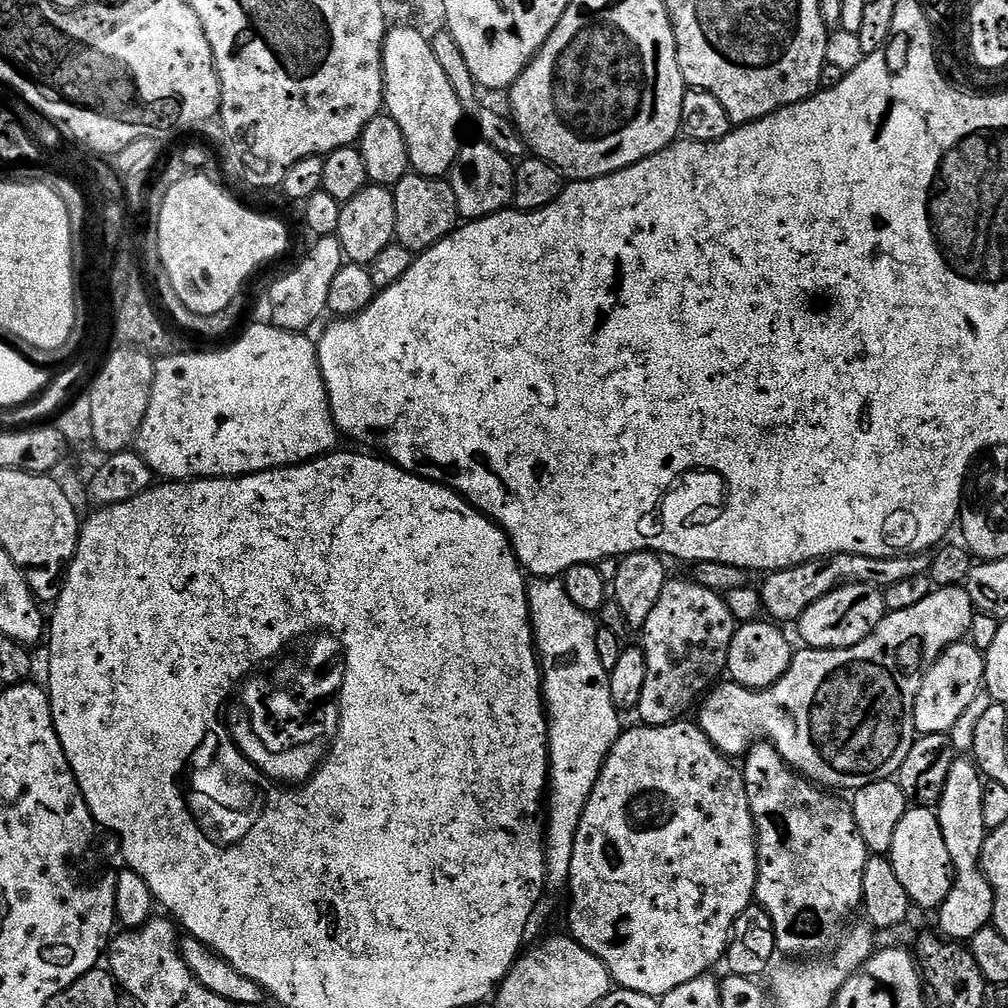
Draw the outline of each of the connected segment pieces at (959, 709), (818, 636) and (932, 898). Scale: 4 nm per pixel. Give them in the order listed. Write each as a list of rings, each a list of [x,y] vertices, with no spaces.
[[[968,643],[949,644],[932,660],[932,669],[930,664],[923,673],[915,695],[914,718],[917,733],[948,734],[954,722],[958,722],[970,702],[984,688],[984,652]]]
[[[845,584],[814,602],[800,615],[798,629],[803,642],[810,648],[852,648],[860,644],[884,619],[884,593],[867,584]]]
[[[912,806],[898,822],[898,830],[894,830],[894,842],[890,853],[892,869],[898,874],[898,882],[902,882],[902,890],[906,890],[909,901],[920,908],[939,909],[944,899],[950,894],[954,873],[950,862],[950,850],[946,850],[946,838],[942,838],[942,826],[940,817],[931,807]]]

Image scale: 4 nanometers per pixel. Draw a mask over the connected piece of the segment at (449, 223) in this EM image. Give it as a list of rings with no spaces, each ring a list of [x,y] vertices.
[[[419,174],[406,175],[396,181],[392,197],[396,211],[395,239],[398,244],[400,240],[401,246],[409,248],[412,254],[419,254],[424,249],[435,246],[457,227],[456,199],[452,193],[451,183],[443,179]]]

